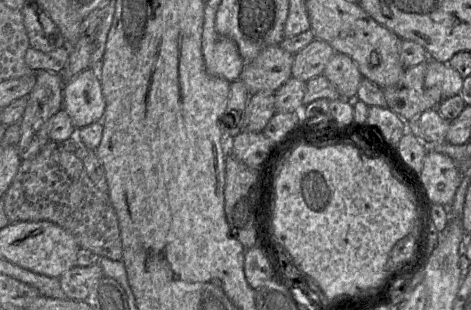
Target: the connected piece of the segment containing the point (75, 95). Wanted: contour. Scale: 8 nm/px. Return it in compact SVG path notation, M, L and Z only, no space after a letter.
M86 69L63 86L63 107L76 129L101 122L105 99L96 69Z

